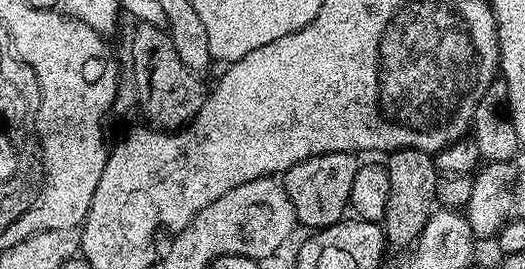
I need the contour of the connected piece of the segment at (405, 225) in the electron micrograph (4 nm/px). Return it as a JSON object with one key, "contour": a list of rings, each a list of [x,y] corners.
{"contour":[[[396,149],[394,153],[388,154],[387,168],[391,175],[391,196],[387,198],[383,222],[385,239],[389,243],[398,241],[404,247],[409,247],[416,242],[427,219],[435,211],[435,183],[439,172],[430,154],[414,149]]]}

